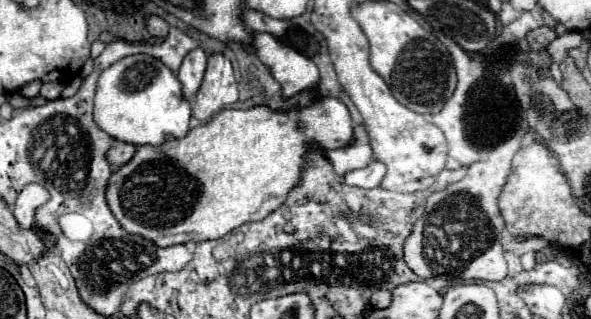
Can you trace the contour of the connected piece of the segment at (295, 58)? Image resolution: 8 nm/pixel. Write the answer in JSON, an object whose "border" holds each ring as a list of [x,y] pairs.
{"border":[[[254,33],[254,51],[280,83],[284,99],[306,89],[318,89],[320,71],[316,63],[290,45],[280,43],[270,33]]]}

